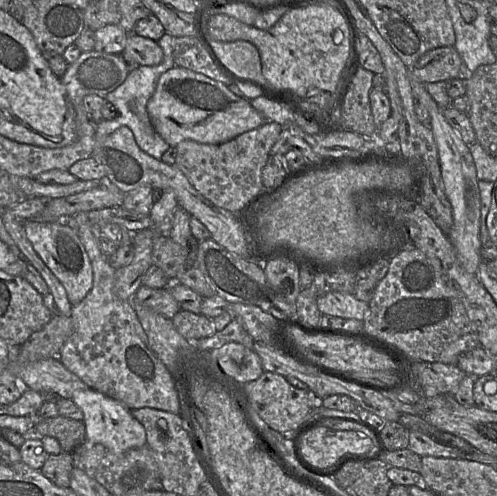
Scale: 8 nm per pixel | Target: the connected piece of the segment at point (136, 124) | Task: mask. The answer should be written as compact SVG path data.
M165 33L158 41L158 44L163 50L162 62L156 66L140 66L136 70L129 72L125 81L104 97L106 101L112 103L116 107L118 115L112 120L102 119L95 124L95 140L106 138L121 126L127 126L132 131L139 148L153 158L161 160L163 153L168 150L170 145L155 132L150 122L146 105L155 91L160 75L175 66L172 55L174 39L175 37Z

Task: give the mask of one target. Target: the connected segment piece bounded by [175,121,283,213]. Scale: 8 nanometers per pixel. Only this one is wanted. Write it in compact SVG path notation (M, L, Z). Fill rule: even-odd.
M265 121L260 127L221 144L203 144L193 140L183 140L176 145L175 165L206 199L218 207L235 213L264 187L262 170L270 156L271 148L282 131L283 127L277 122Z

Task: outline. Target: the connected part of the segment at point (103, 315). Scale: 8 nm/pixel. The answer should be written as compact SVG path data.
M80 224L77 234L92 266L93 286L86 297L71 308L74 333L63 345L58 359L89 388L122 402L129 409L149 407L179 414L180 402L173 376L150 348L131 301L121 300L113 292L116 269L99 248L98 224Z

